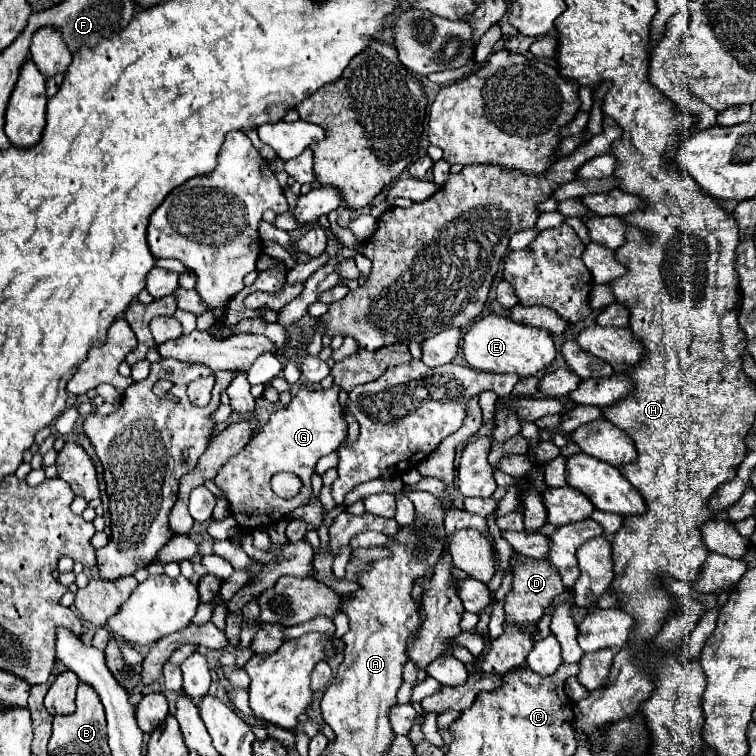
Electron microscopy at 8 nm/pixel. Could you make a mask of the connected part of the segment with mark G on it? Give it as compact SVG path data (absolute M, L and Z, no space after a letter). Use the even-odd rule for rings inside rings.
M337 384L329 390L299 390L293 396L291 404L273 412L261 432L255 434L251 442L219 470L215 484L227 496L231 514L241 528L269 526L271 522L287 516L293 508L305 506L309 502L313 494L311 476L315 462L321 456L335 452L347 438L347 422L343 420L343 408L337 400L339 390L341 388ZM277 472L293 472L303 480L299 496L283 500L271 492L269 480Z

